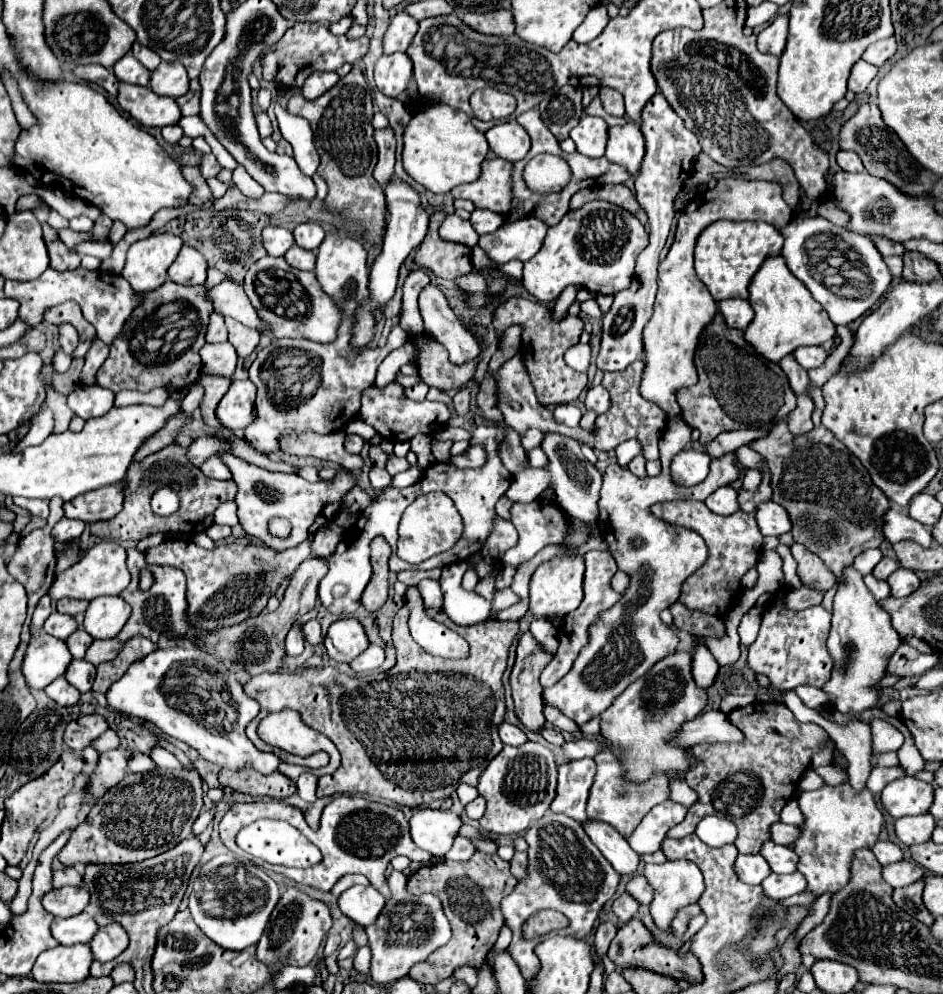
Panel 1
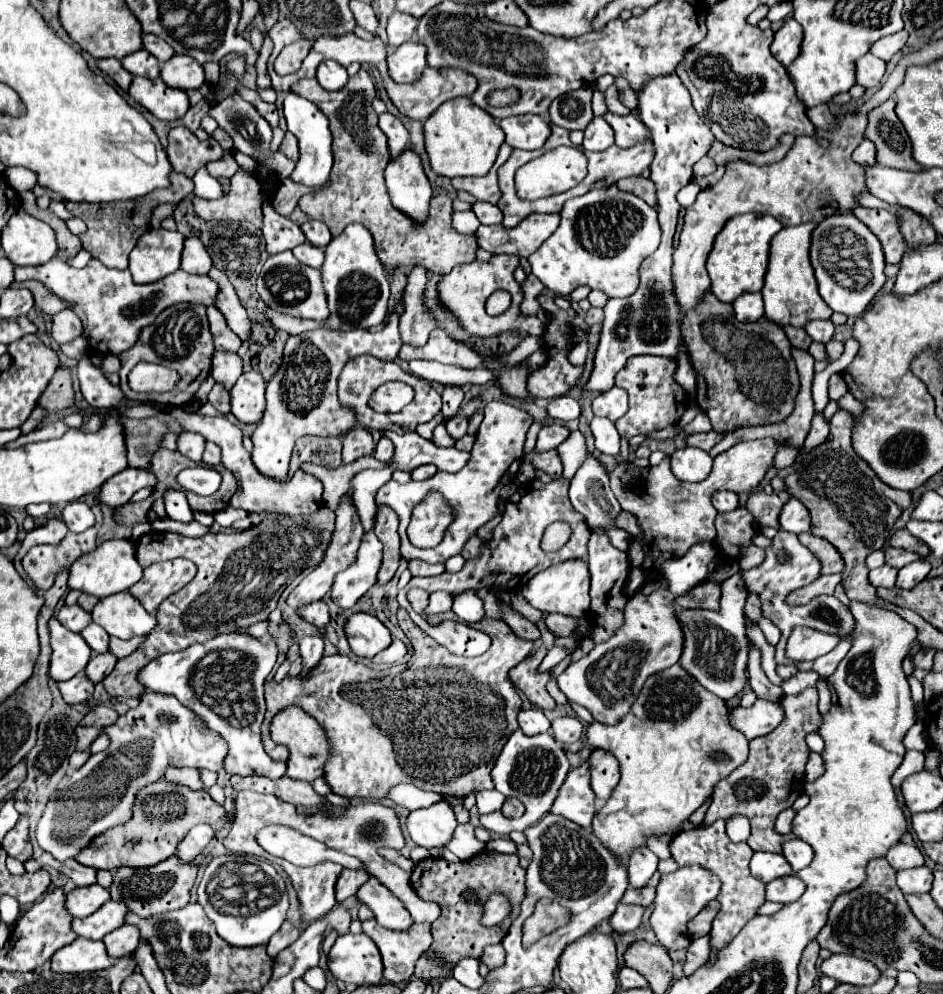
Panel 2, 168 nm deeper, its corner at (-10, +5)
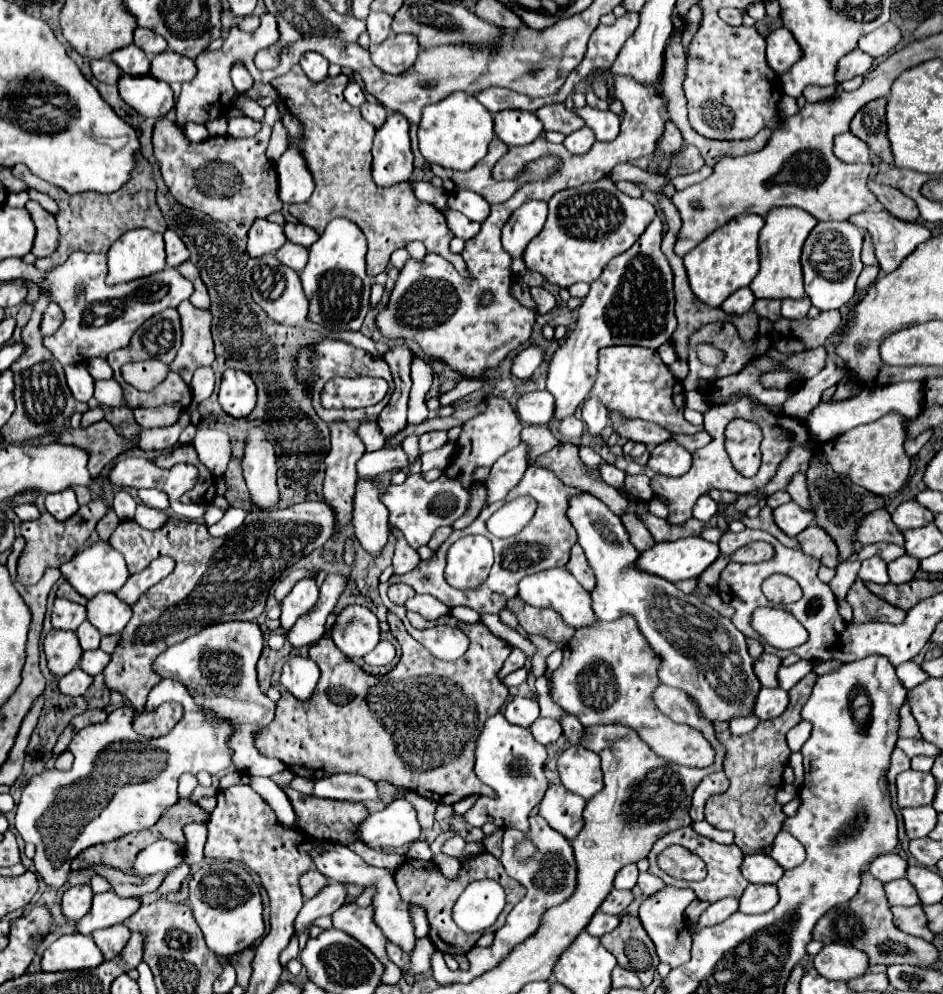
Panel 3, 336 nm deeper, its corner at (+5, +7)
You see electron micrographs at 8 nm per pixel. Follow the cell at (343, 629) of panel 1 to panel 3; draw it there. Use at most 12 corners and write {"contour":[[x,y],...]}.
{"contour":[[348,605],[330,633],[348,657],[380,641],[376,615]]}

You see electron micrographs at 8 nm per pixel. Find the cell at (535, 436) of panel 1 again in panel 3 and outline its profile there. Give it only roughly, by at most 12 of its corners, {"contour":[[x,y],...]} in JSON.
{"contour":[[576,417],[560,421],[556,431],[566,441],[582,435],[582,421]]}

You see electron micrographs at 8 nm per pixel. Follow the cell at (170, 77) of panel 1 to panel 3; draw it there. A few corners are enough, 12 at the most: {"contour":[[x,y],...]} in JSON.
{"contour":[[174,51],[152,59],[150,75],[166,83],[194,79],[192,59]]}

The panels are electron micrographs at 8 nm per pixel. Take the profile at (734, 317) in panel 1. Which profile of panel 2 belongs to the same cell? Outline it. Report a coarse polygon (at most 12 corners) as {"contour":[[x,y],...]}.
{"contour":[[743,293],[733,307],[737,321],[763,317],[761,293]]}

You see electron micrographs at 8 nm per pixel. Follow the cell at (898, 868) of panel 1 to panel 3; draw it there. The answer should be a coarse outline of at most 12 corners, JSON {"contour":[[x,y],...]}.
{"contour":[[906,877],[886,883],[890,905],[920,903]]}

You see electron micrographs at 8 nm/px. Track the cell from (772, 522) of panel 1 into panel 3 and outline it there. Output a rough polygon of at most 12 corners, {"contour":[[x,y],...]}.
{"contour":[[790,501],[774,509],[774,521],[796,537],[814,515]]}

